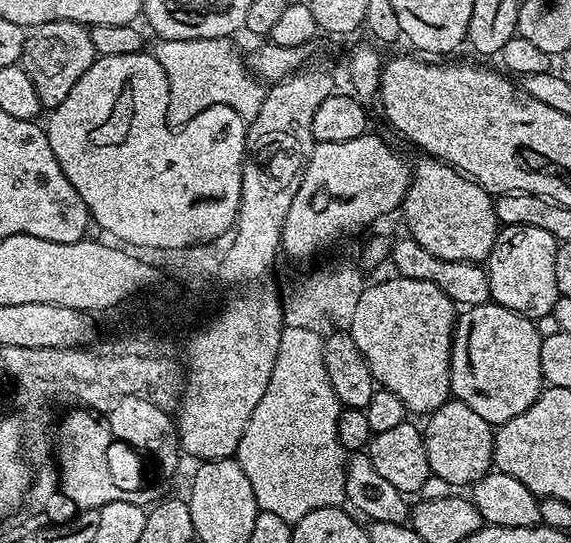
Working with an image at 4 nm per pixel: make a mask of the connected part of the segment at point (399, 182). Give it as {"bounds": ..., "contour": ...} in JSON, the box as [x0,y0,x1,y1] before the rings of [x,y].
{"bounds":[281,132,411,258],"contour":[[[373,132],[355,136],[355,140],[317,142],[314,145],[305,174],[301,177],[299,192],[291,200],[291,212],[281,229],[281,250],[289,258],[313,258],[324,246],[336,238],[352,232],[356,226],[369,226],[376,218],[389,214],[405,201],[405,193],[411,177],[410,163],[405,163],[387,143],[376,138]]]}

